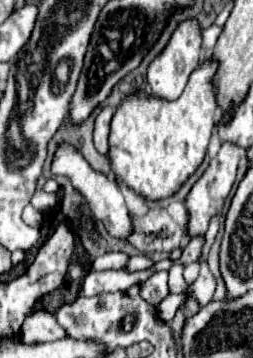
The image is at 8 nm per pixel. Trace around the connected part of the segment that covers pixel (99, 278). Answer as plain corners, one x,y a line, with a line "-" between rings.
164,258
158,264
150,266
148,270
134,272
134,274
130,274
126,270
90,270
88,276
84,278
84,284
82,284
82,296
96,296
96,294
102,294
102,292
128,290
134,284
146,282
156,270
168,270
172,264
176,264
176,262

